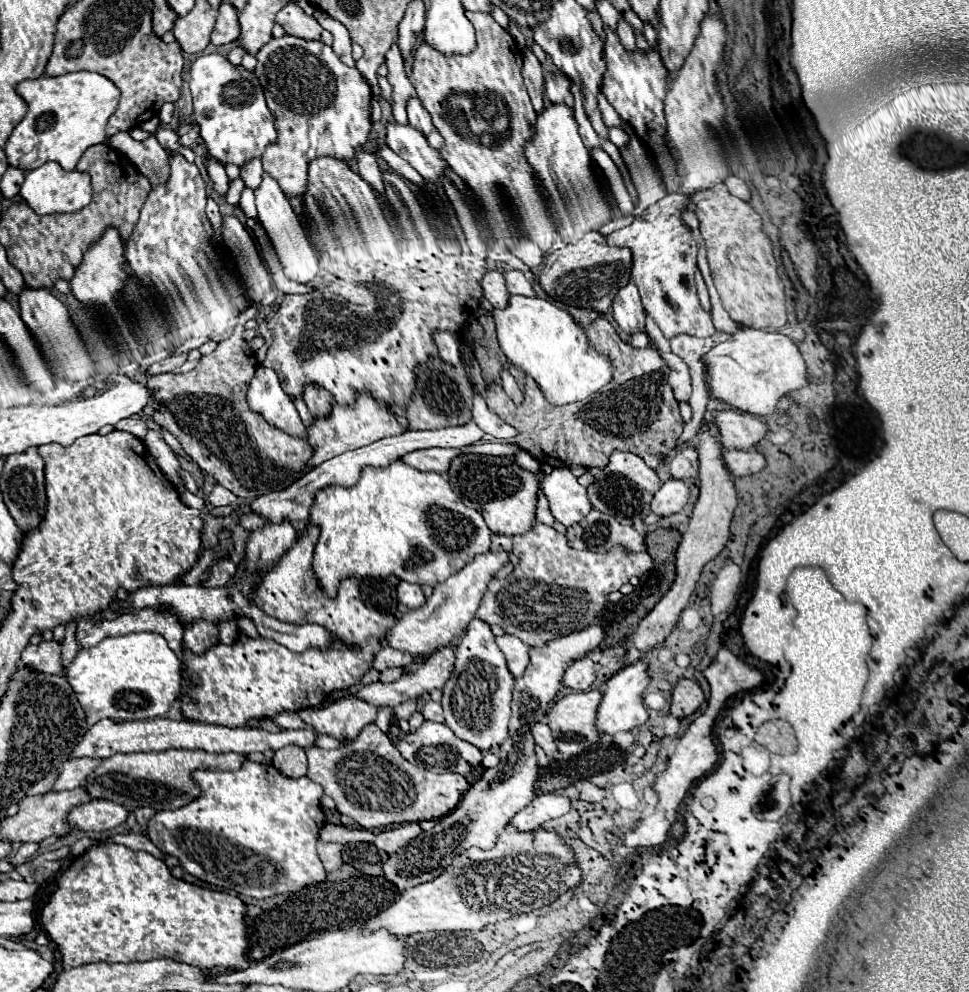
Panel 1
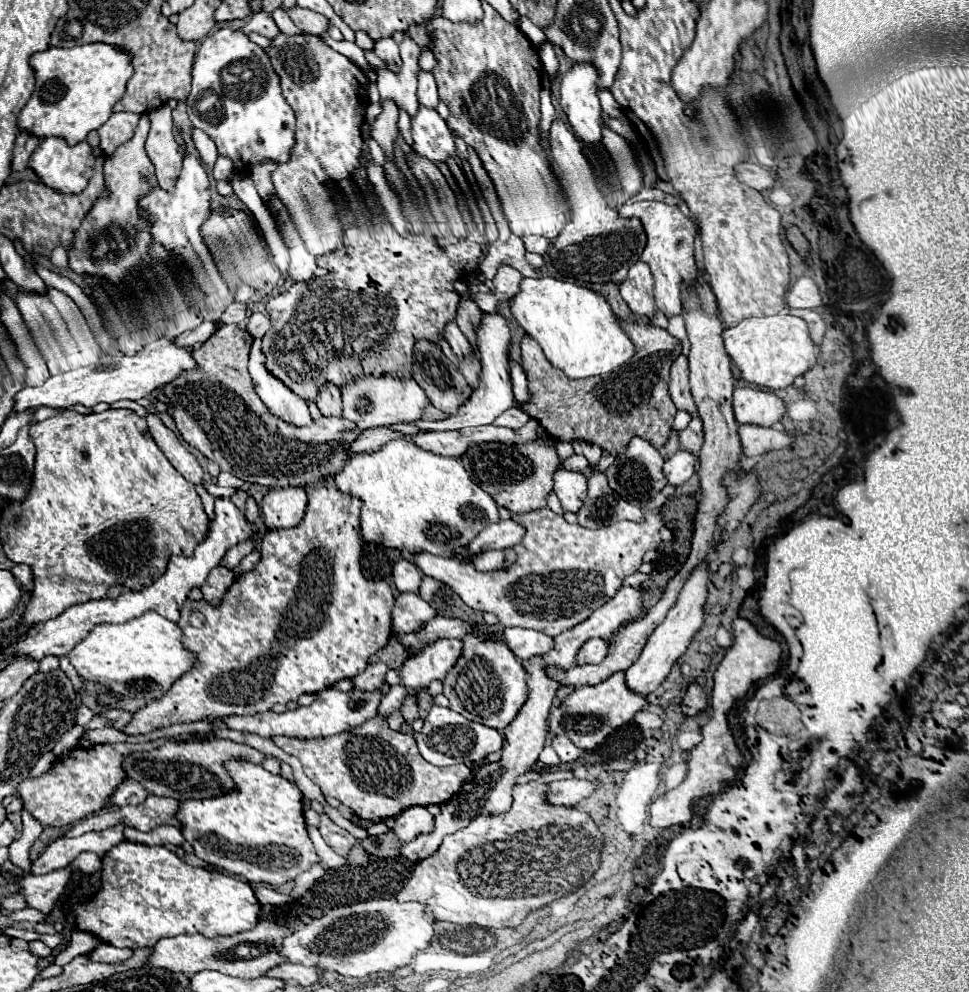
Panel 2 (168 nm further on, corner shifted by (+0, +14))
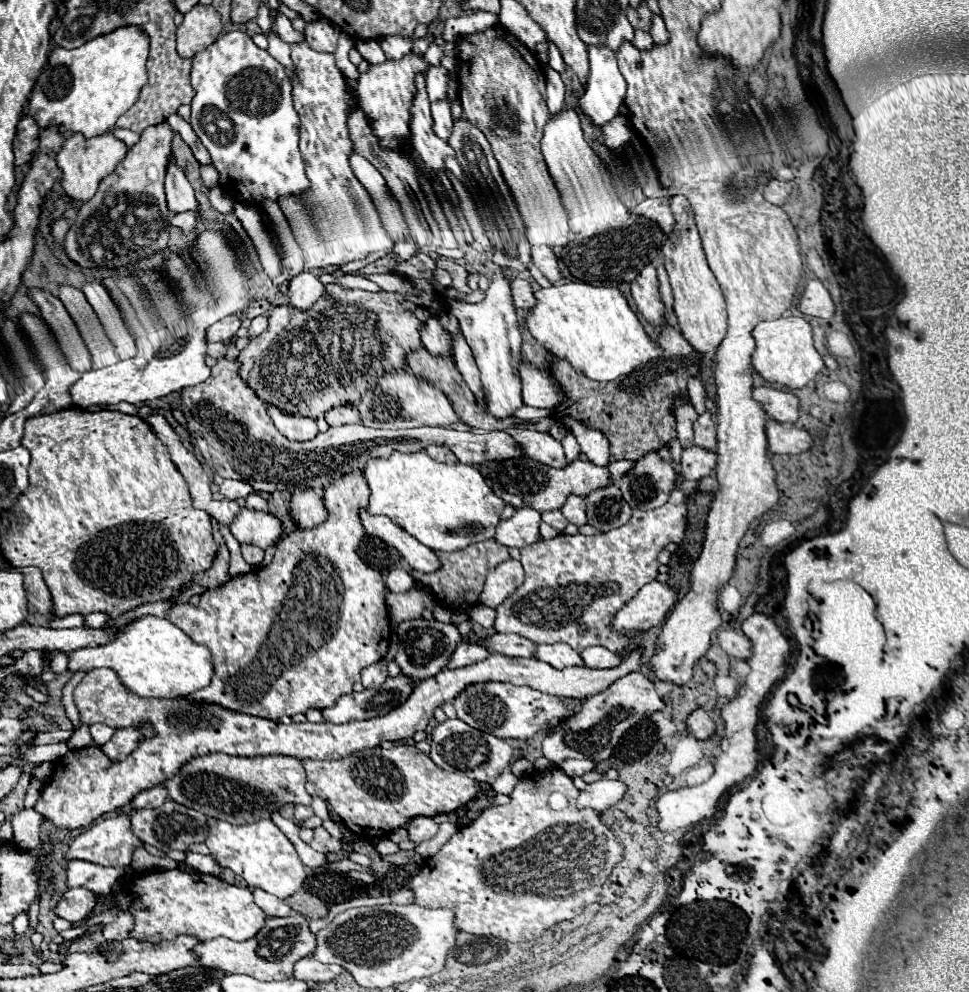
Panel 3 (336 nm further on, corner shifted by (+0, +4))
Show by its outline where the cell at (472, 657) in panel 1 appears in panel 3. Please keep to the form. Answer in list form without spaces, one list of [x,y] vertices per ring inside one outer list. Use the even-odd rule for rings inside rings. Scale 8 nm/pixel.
[[[472,684],[452,704],[458,712],[458,718],[468,726],[494,734],[498,738],[514,740],[526,740],[544,728],[554,728],[570,712],[568,704],[562,698],[514,684]]]

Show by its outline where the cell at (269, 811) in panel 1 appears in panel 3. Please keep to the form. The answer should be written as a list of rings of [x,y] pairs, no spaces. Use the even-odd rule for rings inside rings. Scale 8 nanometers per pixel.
[[[210,820],[206,846],[222,868],[230,868],[252,888],[262,888],[278,898],[288,898],[296,894],[304,884],[306,866],[300,862],[292,842],[276,828],[272,820],[258,820],[244,826]]]

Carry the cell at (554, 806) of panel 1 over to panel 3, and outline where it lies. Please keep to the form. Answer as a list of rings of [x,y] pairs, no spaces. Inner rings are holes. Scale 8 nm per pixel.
[[[600,780],[596,784],[588,784],[586,790],[578,796],[578,808],[594,808],[604,812],[606,808],[618,804],[628,794],[628,786],[620,780]]]

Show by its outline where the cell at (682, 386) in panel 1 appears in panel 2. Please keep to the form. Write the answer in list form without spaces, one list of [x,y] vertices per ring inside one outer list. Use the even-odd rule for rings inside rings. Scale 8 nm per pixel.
[[[680,354],[670,368],[670,396],[678,410],[686,410],[692,416],[696,414],[694,400],[688,386],[688,358],[684,354]]]

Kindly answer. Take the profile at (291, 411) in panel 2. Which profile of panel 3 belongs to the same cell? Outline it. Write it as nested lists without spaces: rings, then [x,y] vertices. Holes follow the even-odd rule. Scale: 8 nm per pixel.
[[[268,406],[270,418],[274,420],[274,426],[288,438],[296,442],[306,442],[318,436],[318,426],[312,418],[300,418],[300,416],[288,416],[282,410]]]

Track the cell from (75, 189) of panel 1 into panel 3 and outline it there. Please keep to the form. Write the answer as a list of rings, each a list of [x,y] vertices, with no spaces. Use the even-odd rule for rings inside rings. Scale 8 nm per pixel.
[[[104,132],[94,138],[84,138],[82,134],[72,134],[56,156],[56,162],[64,172],[62,182],[60,182],[62,188],[66,190],[66,194],[70,198],[76,198],[82,202],[90,200],[90,196],[94,196],[94,192],[98,188],[98,182],[118,166],[118,162],[126,156],[126,152],[128,152],[128,146],[122,140],[118,140],[112,132]]]

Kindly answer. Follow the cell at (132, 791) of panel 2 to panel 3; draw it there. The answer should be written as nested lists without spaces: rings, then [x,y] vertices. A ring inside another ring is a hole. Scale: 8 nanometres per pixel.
[[[154,786],[150,790],[140,792],[134,800],[132,800],[132,808],[142,810],[142,808],[158,808],[168,800],[168,790],[164,786]]]

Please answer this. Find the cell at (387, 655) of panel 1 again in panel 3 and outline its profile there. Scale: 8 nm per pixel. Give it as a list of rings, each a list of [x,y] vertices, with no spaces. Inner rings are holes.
[[[518,634],[488,636],[482,646],[486,646],[490,652],[500,652],[506,656],[534,656],[534,652],[536,652],[536,644]]]

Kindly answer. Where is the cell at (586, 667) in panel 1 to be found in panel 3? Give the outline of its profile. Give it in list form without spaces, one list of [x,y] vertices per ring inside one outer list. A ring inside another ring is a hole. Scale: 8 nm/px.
[[[588,646],[580,654],[584,658],[584,666],[588,666],[588,668],[616,668],[622,662],[622,658],[618,654],[610,652],[604,646]]]

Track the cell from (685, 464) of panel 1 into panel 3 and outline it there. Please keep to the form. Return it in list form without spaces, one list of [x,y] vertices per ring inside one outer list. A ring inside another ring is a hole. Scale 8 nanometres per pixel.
[[[706,410],[694,424],[694,442],[702,448],[716,450],[716,418]]]

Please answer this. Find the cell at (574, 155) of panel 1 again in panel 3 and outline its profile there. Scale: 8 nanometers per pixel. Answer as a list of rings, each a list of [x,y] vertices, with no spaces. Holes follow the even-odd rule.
[[[590,46],[590,80],[578,98],[584,114],[590,116],[594,126],[612,120],[626,98],[626,80],[618,70],[616,52],[608,46]]]

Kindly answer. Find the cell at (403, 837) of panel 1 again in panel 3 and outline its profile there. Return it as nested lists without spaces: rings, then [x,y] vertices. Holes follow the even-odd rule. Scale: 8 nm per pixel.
[[[416,816],[414,820],[410,820],[408,824],[408,832],[410,832],[410,840],[420,844],[428,838],[432,838],[438,832],[438,824],[434,822],[434,818],[428,816]]]

